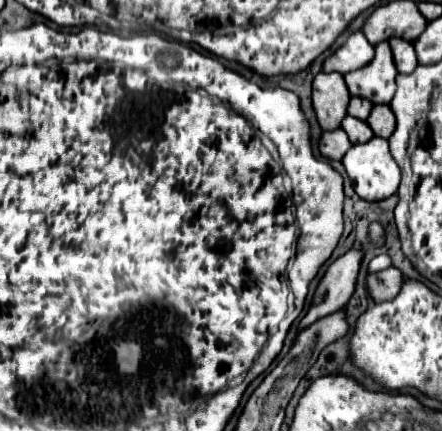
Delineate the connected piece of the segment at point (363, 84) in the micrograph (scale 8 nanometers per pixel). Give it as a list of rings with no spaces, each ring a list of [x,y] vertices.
[[[387,41],[375,45],[375,57],[363,69],[349,71],[345,83],[351,95],[365,97],[371,103],[389,103],[395,95],[397,67]]]

